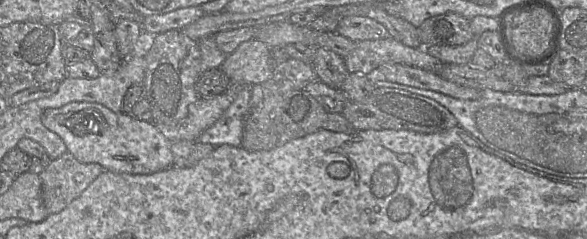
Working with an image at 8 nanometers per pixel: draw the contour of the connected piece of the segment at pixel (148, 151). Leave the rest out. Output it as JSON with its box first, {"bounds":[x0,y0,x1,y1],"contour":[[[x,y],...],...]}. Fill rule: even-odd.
{"bounds":[41,102,174,174],"contour":[[[70,102],[60,108],[48,108],[41,114],[42,124],[56,133],[65,143],[67,150],[81,163],[97,163],[104,170],[114,173],[153,174],[174,166],[171,142],[159,131],[153,122],[136,119],[129,113],[115,113],[107,107],[92,102]],[[73,114],[92,116],[100,123],[100,131],[88,132],[82,136],[74,134],[65,122]]]}

